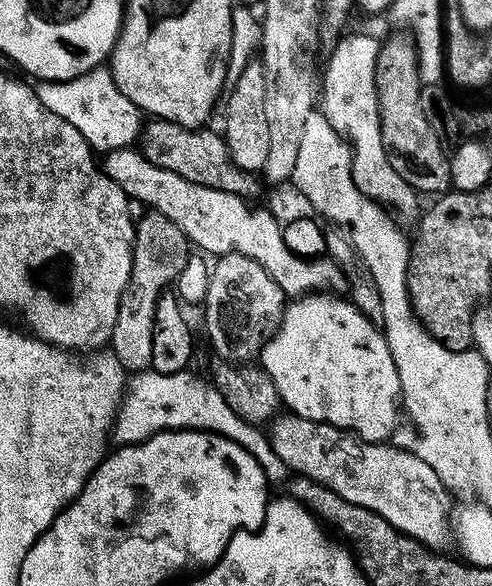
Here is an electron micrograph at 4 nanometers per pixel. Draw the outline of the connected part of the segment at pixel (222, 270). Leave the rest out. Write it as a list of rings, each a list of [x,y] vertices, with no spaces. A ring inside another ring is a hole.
[[[231,252],[215,263],[210,268],[210,286],[202,305],[208,340],[221,361],[255,361],[264,344],[280,328],[286,307],[284,291],[254,258],[246,258],[246,254]]]

